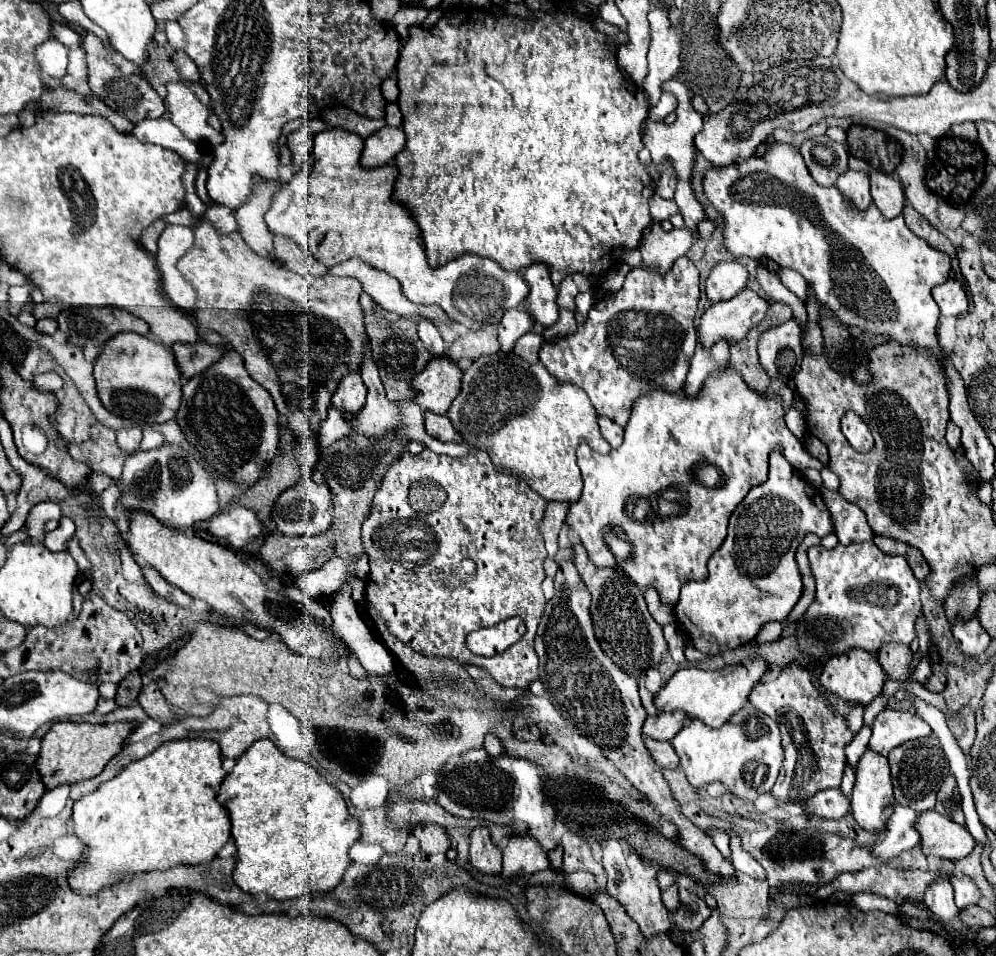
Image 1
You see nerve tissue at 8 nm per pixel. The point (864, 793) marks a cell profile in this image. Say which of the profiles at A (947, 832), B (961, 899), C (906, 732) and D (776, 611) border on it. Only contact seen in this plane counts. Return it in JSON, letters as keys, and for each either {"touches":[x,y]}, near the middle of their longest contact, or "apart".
{"A":"apart","B":"apart","C":{"touches":[877,752]},"D":"apart"}

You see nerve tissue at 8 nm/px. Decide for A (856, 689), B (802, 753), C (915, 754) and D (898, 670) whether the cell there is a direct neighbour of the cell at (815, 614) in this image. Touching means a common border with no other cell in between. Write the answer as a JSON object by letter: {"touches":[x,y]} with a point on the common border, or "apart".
{"A":{"touches":[849,650]},"B":{"touches":[814,661]},"C":"apart","D":{"touches":[892,640]}}

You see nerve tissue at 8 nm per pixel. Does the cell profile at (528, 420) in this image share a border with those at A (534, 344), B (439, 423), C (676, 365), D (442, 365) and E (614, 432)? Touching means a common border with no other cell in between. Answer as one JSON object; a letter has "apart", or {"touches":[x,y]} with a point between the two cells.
{"A":{"touches":[524,358]},"B":{"touches":[455,428]},"C":{"touches":[570,383]},"D":{"touches":[456,394]},"E":{"touches":[602,434]}}

